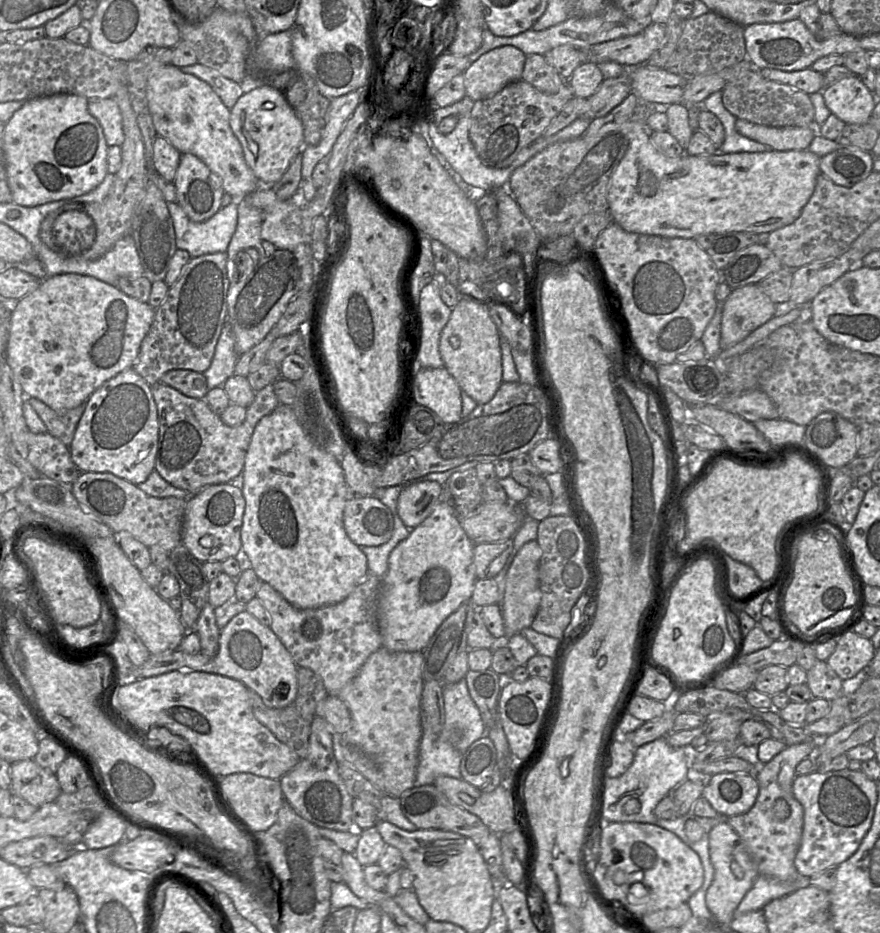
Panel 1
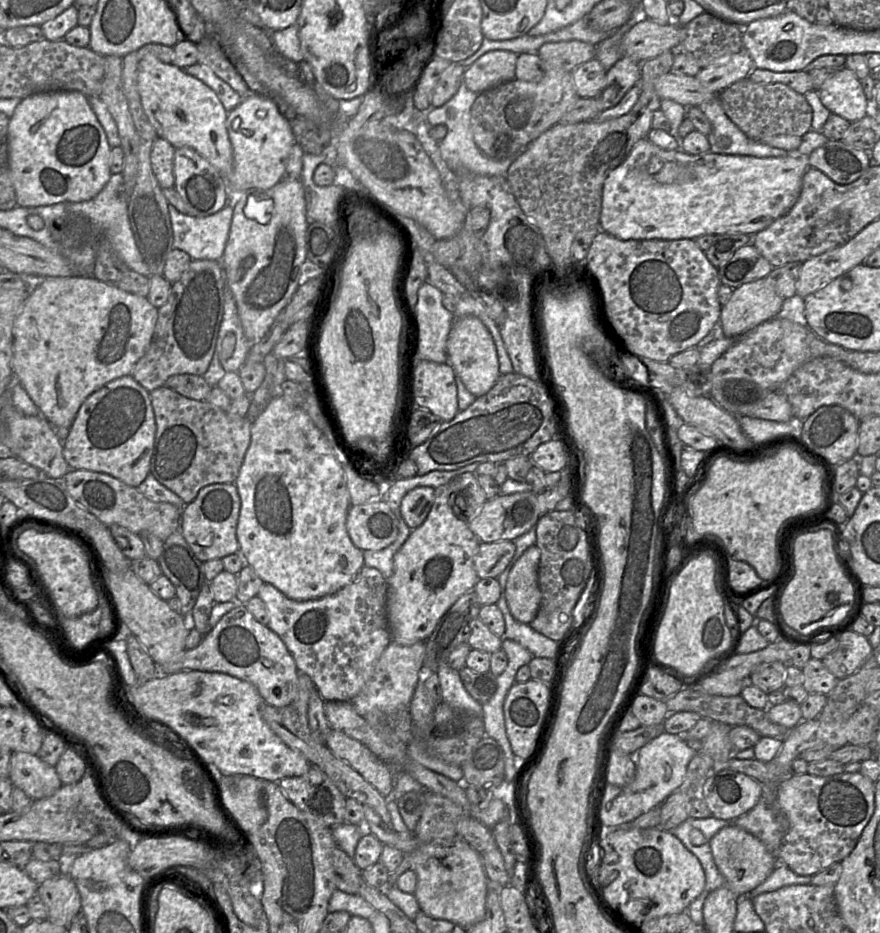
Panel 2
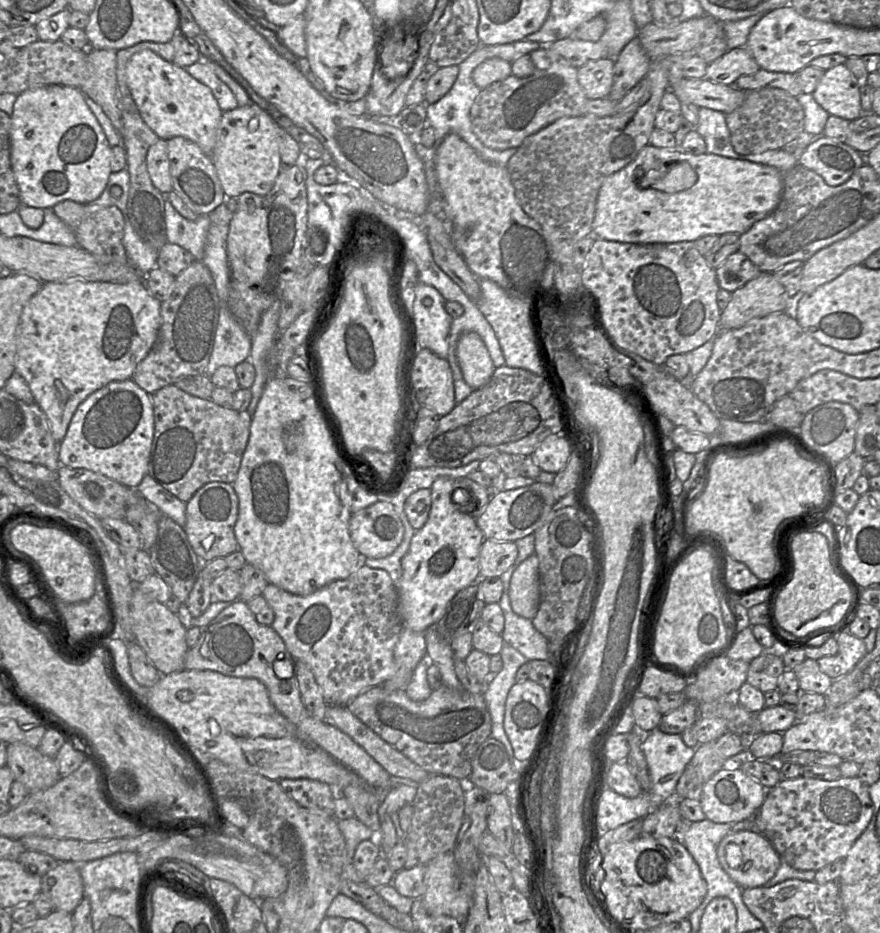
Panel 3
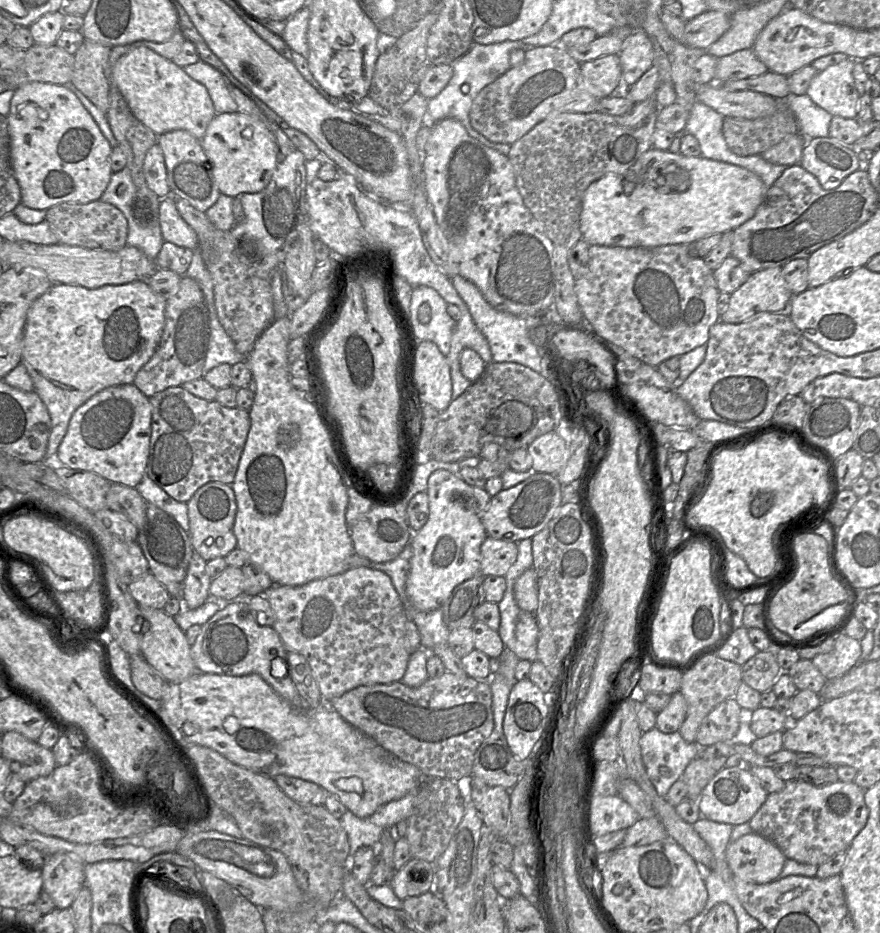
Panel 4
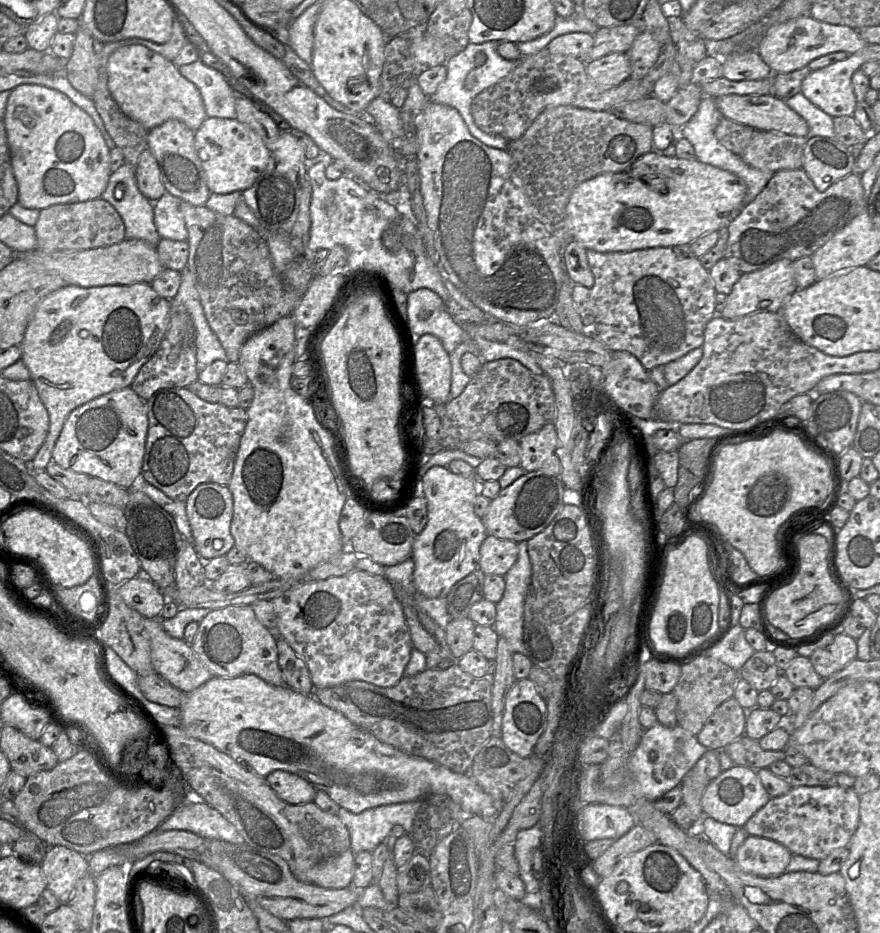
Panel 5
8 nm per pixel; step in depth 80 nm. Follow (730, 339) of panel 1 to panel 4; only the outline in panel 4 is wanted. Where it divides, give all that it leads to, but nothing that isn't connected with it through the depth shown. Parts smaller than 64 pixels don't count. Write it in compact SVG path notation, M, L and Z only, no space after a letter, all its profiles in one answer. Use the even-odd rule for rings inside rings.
M782 267L751 273L746 282L730 295L720 320L728 324L747 321L759 313L783 311L793 294L782 274Z

